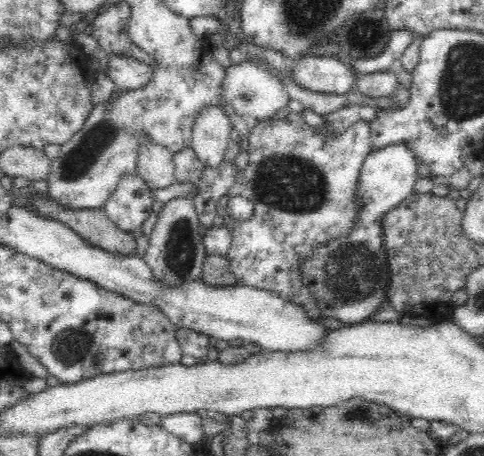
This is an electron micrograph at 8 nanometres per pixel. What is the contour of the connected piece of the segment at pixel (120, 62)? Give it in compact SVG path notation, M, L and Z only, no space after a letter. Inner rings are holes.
M107 52L106 74L114 81L117 90L136 90L152 80L152 67L128 56Z

